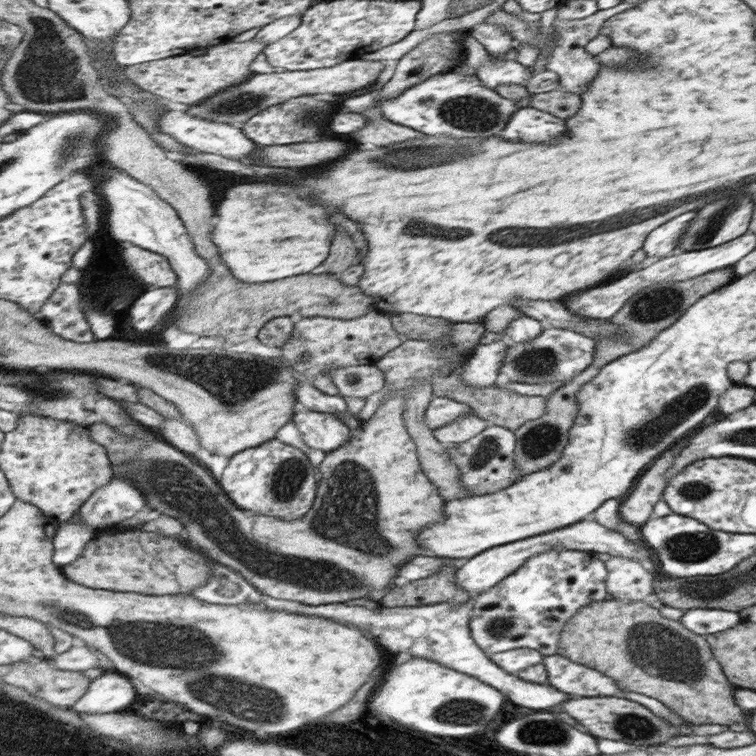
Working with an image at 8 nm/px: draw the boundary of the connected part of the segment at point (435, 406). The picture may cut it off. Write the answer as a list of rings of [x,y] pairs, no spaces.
[[[440,396],[433,399],[429,406],[426,406],[424,422],[431,429],[442,428],[442,426],[452,424],[452,422],[473,413],[469,405]]]

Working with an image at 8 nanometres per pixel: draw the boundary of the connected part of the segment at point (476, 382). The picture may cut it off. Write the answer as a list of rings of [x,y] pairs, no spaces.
[[[505,337],[492,344],[478,344],[474,355],[464,365],[459,378],[466,387],[486,388],[493,386],[500,372],[500,365],[508,353],[509,340]]]

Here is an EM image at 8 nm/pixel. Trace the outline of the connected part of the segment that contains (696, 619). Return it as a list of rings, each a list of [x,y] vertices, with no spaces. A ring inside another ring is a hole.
[[[694,608],[688,610],[679,622],[694,634],[702,636],[724,632],[740,622],[736,612],[728,610],[708,610],[708,608]]]

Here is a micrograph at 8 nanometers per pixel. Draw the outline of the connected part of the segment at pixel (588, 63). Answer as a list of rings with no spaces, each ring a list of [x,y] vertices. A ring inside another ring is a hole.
[[[620,2],[618,5],[605,10],[598,10],[596,14],[592,16],[580,19],[560,19],[555,18],[552,23],[554,28],[554,35],[552,35],[552,43],[548,45],[548,55],[546,55],[546,70],[552,70],[559,76],[560,88],[582,96],[582,91],[586,89],[586,85],[596,77],[598,69],[601,64],[588,52],[588,48],[591,46],[592,40],[595,36],[598,36],[600,27],[610,17],[624,12],[630,8],[636,7],[638,3]]]

